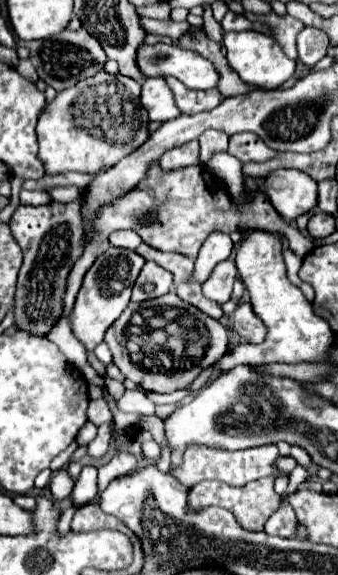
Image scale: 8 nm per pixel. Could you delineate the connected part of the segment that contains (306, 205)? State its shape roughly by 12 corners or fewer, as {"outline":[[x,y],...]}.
{"outline":[[275,169],[265,193],[287,221],[317,207],[317,183],[297,169]]}

